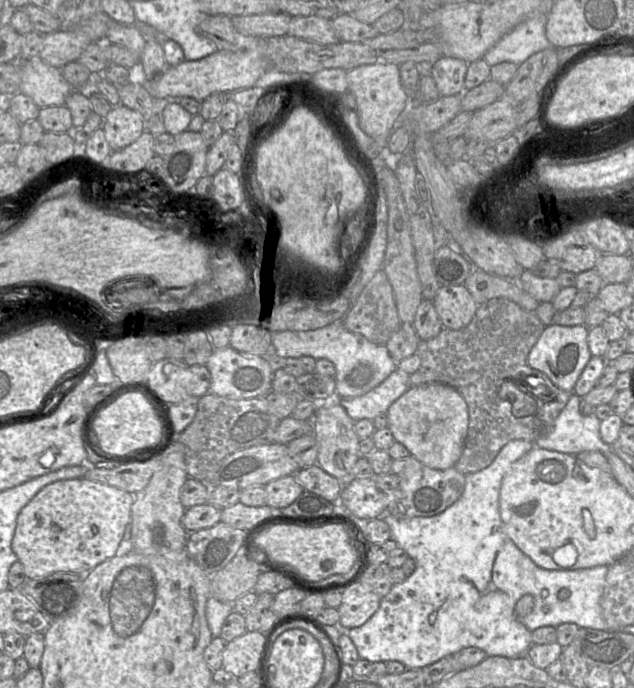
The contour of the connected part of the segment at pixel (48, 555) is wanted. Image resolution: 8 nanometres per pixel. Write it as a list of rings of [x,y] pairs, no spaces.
[[[86,478],[60,480],[44,487],[20,511],[12,539],[12,550],[23,565],[27,579],[43,578],[55,572],[85,575],[115,556],[126,526],[131,523],[133,502],[133,494]]]

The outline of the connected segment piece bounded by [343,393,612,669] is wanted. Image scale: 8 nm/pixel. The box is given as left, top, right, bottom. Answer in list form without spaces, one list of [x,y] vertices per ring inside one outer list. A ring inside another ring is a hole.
[[[574,393],[572,394],[568,403],[556,418],[552,432],[547,437],[539,439],[535,443],[531,443],[526,440],[509,441],[504,447],[502,447],[493,462],[488,467],[478,472],[464,475],[465,487],[461,497],[445,511],[437,515],[427,517],[398,518],[390,513],[386,513],[383,517],[379,517],[383,518],[384,521],[389,525],[391,529],[391,539],[397,543],[398,547],[404,549],[408,553],[409,557],[416,560],[416,569],[411,575],[407,576],[402,583],[394,584],[390,591],[384,597],[381,597],[378,610],[363,625],[350,630],[343,630],[348,633],[348,636],[353,641],[361,659],[366,659],[370,662],[399,661],[405,665],[406,669],[424,668],[425,666],[429,666],[446,656],[452,656],[454,653],[467,647],[479,648],[483,650],[487,656],[515,658],[518,656],[526,656],[526,651],[532,645],[532,631],[539,627],[557,627],[560,624],[570,622],[575,623],[580,628],[590,628],[604,631],[609,630],[608,625],[603,617],[601,607],[601,598],[606,585],[606,575],[609,566],[601,565],[592,568],[573,570],[547,570],[541,568],[537,566],[527,555],[525,555],[507,535],[500,516],[500,487],[502,479],[512,464],[529,452],[534,446],[570,455],[577,455],[583,451],[599,451],[604,455],[608,455],[612,452],[611,445],[604,443],[600,437],[601,420],[598,419],[595,413],[584,416],[579,412],[579,403],[581,398],[582,397],[579,397]],[[525,594],[530,594],[534,597],[534,608],[530,614],[522,619],[521,623],[514,617],[513,611],[517,601]]]

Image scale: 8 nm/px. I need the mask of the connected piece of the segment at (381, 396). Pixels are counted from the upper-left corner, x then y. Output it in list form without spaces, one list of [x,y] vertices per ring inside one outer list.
[[[398,367],[377,387],[354,398],[342,398],[340,405],[356,422],[361,419],[374,420],[409,389],[410,375]]]

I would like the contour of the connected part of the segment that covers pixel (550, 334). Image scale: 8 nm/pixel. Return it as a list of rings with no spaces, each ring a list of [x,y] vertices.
[[[585,325],[545,326],[528,354],[530,367],[544,373],[559,389],[573,392],[578,378],[592,357],[587,344],[588,329]]]

